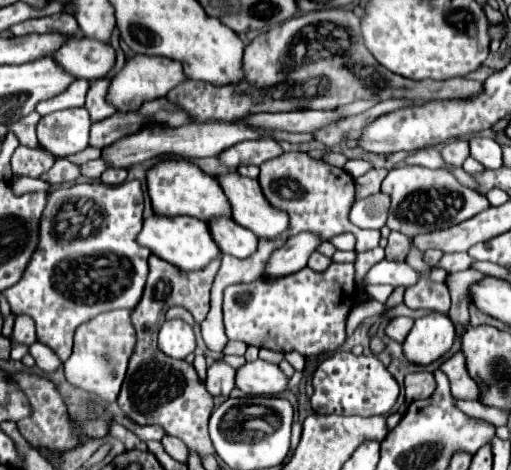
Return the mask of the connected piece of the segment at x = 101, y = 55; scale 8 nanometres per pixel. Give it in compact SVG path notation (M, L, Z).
M92 38L82 40L68 40L56 54L52 54L56 64L70 72L76 78L84 80L96 80L102 76L108 76L110 70L116 64L116 50L106 44Z

